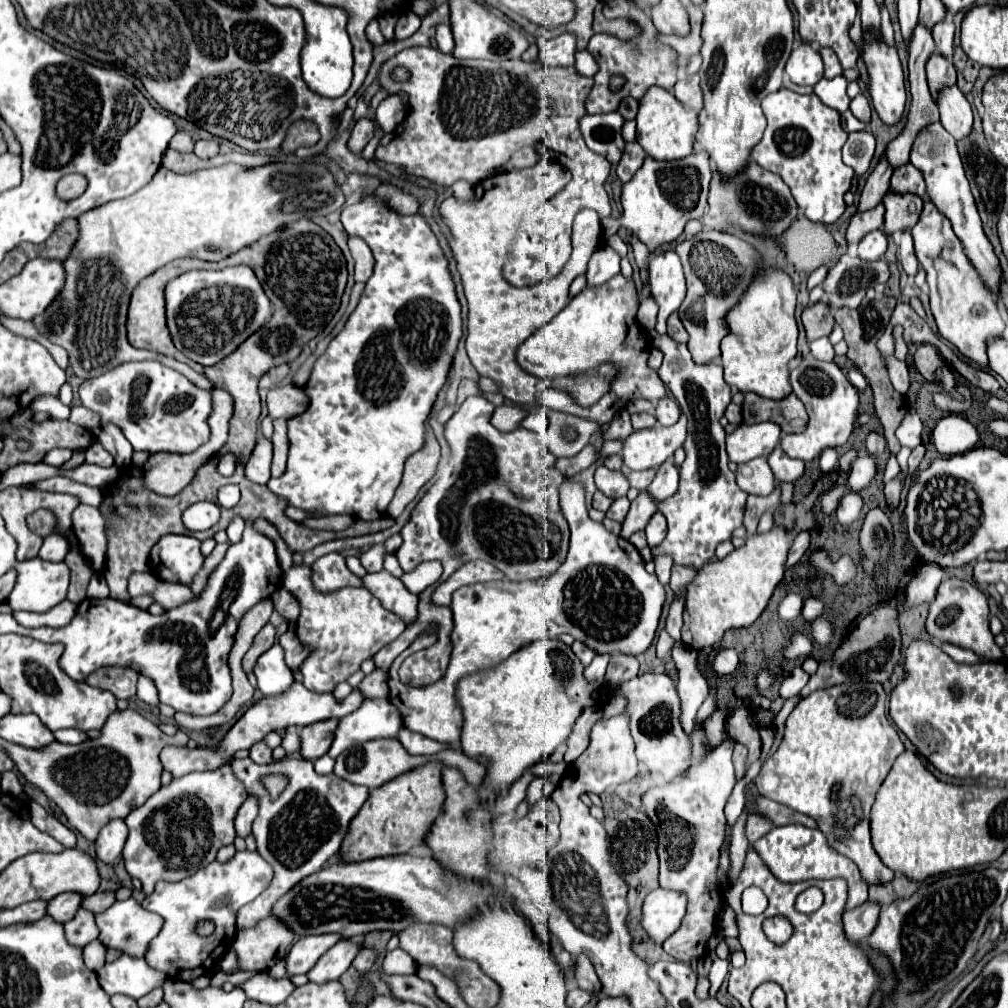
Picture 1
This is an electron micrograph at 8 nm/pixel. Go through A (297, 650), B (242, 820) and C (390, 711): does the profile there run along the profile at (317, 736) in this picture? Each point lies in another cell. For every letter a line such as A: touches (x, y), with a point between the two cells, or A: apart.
A: apart
B: apart
C: touches (333, 737)

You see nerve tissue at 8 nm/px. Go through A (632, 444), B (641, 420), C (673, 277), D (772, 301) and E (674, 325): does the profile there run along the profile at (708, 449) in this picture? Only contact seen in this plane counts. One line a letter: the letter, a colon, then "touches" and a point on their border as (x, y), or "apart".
A: touches (687, 427)
B: apart
C: touches (659, 333)
D: touches (723, 377)
E: touches (674, 339)

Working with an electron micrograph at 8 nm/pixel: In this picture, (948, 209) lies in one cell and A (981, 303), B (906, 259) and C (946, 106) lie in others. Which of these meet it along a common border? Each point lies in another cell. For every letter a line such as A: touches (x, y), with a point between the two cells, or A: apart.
A: touches (963, 249)
B: apart
C: touches (947, 131)

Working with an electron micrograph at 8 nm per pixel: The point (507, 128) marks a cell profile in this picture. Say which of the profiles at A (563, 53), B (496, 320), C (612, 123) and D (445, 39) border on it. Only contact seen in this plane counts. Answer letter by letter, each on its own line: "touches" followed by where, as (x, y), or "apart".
A: touches (555, 66)
B: touches (571, 225)
C: touches (586, 142)
D: touches (443, 52)

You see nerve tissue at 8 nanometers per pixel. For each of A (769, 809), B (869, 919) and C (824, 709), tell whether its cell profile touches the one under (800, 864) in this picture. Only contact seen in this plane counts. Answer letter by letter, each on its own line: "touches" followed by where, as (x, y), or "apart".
A: touches (796, 823)
B: touches (857, 905)
C: touches (843, 855)

